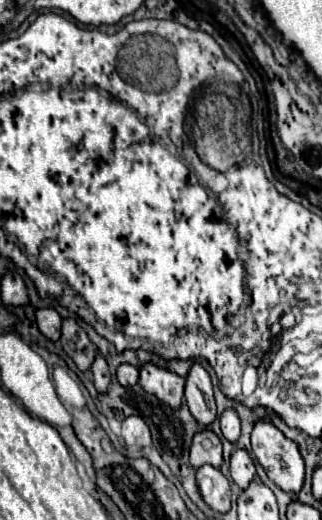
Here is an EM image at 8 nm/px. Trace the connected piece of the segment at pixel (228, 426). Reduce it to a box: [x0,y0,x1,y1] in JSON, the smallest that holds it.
[219,408,241,442]

